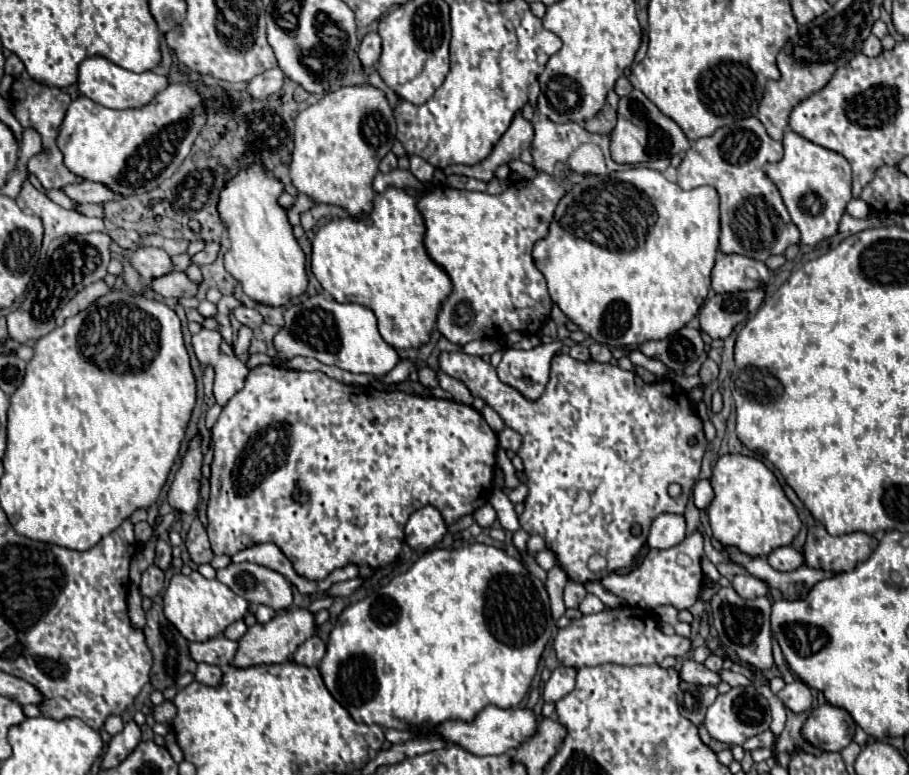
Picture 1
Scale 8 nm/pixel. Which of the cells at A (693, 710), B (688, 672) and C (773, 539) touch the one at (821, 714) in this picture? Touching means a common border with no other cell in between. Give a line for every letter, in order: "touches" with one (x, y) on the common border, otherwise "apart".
A: apart
B: apart
C: apart

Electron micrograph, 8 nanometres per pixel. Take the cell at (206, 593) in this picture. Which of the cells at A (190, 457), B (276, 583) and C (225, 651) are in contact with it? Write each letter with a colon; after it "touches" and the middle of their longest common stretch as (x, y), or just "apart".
A: apart
B: touches (233, 591)
C: touches (205, 640)

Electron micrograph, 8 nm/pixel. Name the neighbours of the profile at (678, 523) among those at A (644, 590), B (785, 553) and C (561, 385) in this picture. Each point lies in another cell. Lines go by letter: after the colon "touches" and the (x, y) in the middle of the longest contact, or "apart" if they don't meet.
A: touches (667, 548)
B: apart
C: touches (655, 518)

